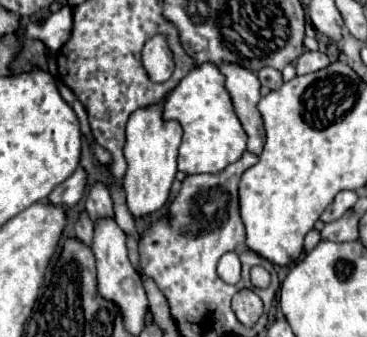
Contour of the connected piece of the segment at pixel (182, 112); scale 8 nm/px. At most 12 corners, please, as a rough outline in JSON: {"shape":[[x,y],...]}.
{"shape":[[193,67],[165,97],[179,171],[219,173],[247,149],[225,77]]}

